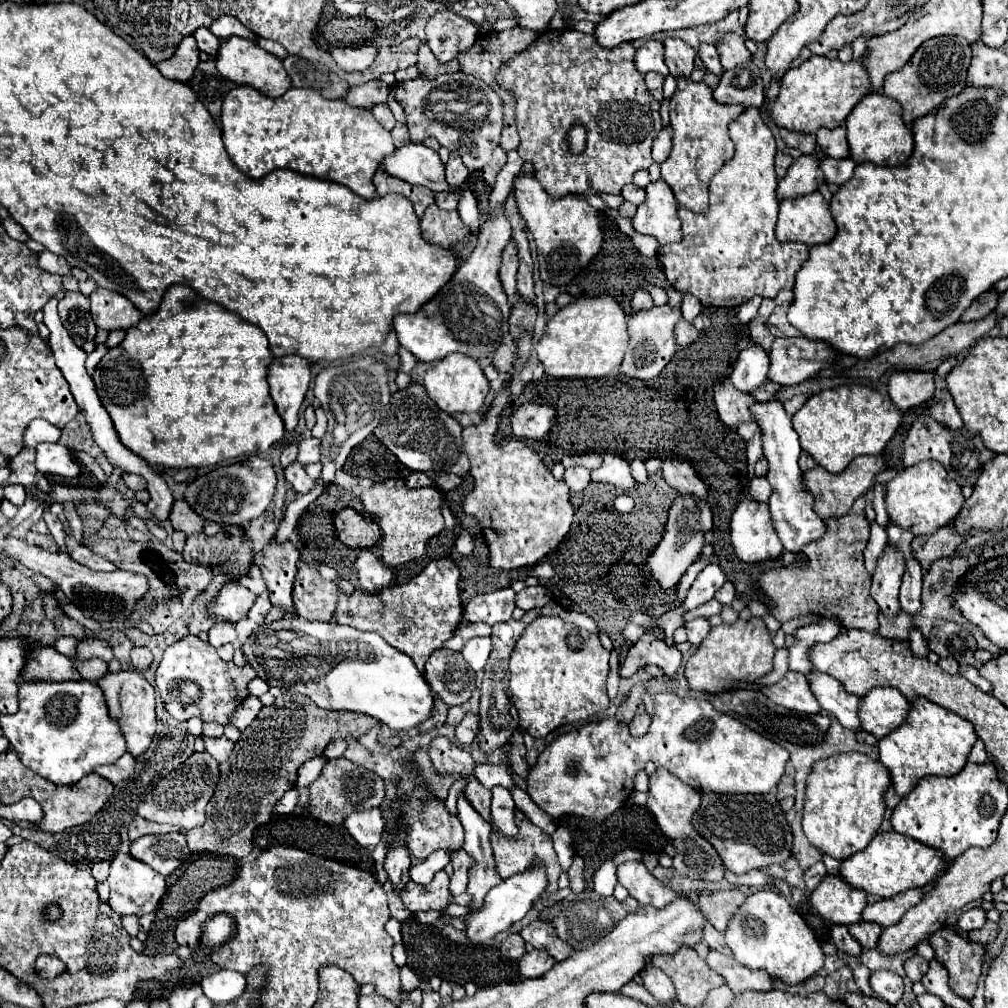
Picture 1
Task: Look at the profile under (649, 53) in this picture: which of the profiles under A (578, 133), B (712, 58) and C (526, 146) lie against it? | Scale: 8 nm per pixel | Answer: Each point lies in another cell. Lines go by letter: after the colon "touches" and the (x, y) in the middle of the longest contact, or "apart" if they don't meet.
A: apart
B: apart
C: touches (635, 65)

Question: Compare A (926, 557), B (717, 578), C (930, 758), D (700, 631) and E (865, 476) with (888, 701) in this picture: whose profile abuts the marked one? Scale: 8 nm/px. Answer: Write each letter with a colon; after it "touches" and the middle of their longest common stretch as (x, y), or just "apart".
A: apart
B: apart
C: touches (899, 725)
D: apart
E: apart

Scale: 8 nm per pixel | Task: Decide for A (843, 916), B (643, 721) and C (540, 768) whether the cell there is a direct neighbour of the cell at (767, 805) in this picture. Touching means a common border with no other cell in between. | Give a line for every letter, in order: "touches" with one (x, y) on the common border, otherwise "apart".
A: apart
B: apart
C: touches (737, 793)

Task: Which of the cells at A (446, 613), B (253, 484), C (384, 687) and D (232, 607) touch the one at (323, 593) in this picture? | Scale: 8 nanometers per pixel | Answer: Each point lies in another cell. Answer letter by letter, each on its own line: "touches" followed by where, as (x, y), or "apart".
A: touches (336, 606)
B: apart
C: touches (317, 620)
D: apart

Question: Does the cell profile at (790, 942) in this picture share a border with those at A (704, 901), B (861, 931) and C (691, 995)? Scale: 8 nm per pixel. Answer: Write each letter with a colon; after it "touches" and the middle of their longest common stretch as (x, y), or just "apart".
A: touches (736, 912)
B: apart
C: apart

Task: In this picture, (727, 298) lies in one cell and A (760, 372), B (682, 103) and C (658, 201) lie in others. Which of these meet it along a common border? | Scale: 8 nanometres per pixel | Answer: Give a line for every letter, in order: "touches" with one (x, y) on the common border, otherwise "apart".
A: apart
B: touches (717, 169)
C: touches (681, 230)

